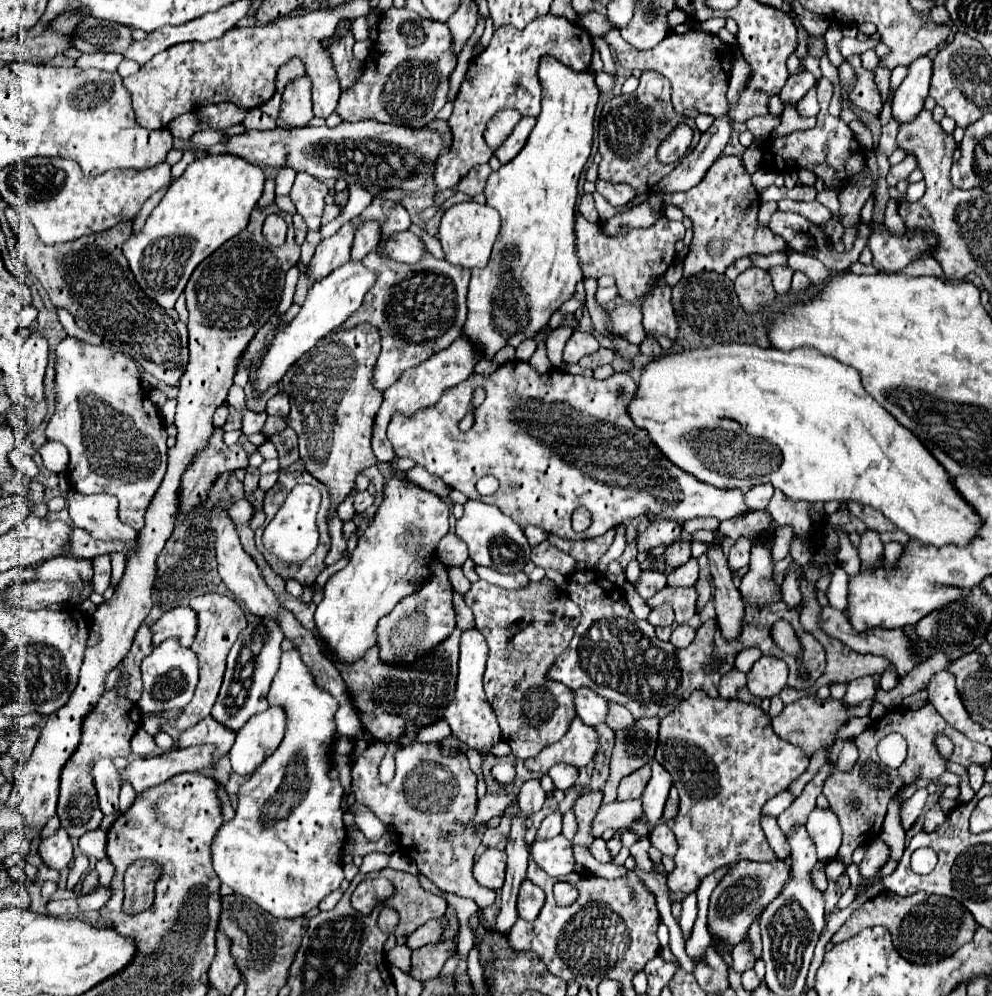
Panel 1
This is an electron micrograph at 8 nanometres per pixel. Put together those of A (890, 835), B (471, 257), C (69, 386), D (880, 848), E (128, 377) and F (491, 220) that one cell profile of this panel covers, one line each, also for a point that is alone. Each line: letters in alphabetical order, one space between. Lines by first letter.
A
B F
C E
D

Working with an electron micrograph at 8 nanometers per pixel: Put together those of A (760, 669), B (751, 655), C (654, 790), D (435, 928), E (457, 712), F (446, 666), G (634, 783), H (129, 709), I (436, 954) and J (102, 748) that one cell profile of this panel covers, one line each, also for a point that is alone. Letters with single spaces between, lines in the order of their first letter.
A
B
C
D
E
F
G
H J
I

